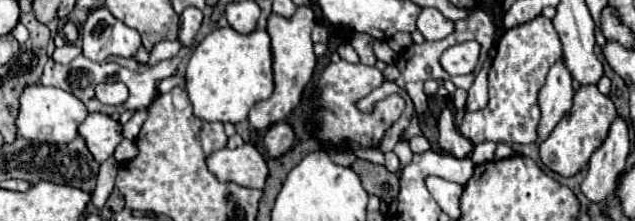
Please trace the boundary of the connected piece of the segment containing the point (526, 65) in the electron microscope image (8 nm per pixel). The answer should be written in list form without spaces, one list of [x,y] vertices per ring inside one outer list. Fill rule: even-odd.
[[[536,17],[524,25],[508,29],[496,47],[496,57],[492,59],[490,73],[488,73],[488,91],[490,101],[488,107],[464,115],[462,131],[474,145],[482,141],[494,143],[534,143],[536,141],[536,95],[544,85],[548,69],[562,57],[562,44],[552,21],[546,17]]]

